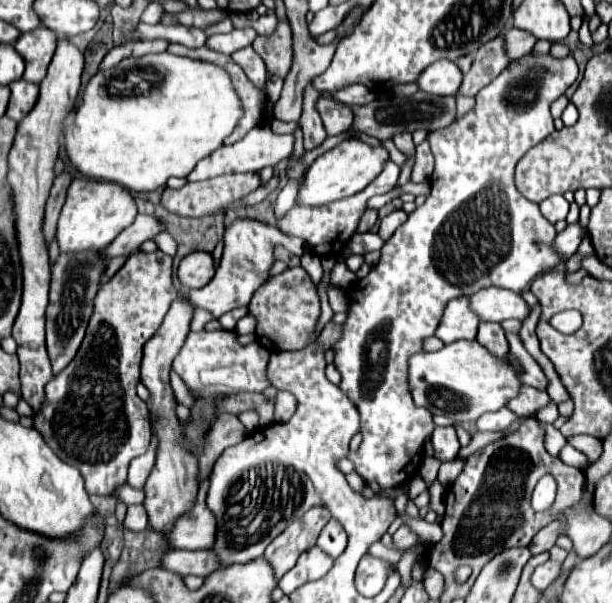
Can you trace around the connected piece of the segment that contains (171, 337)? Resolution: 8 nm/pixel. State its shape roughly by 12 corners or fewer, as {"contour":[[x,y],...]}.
{"contour":[[181,297],[143,349],[141,383],[155,413],[157,459],[145,509],[157,533],[197,495],[197,457],[183,445],[171,363],[193,309]]}

